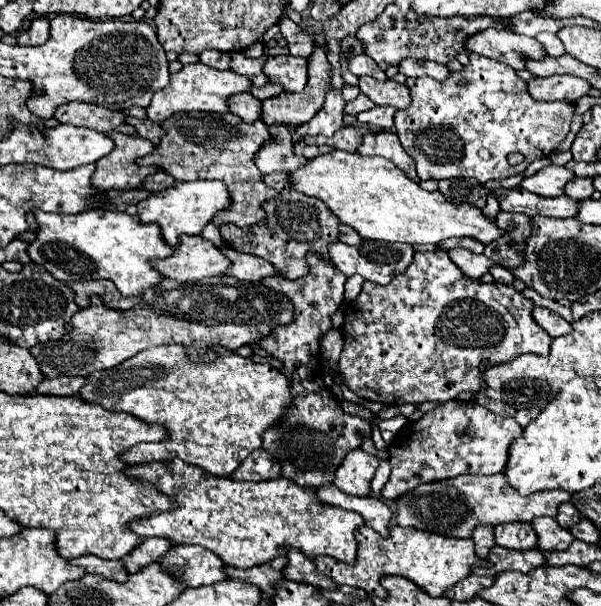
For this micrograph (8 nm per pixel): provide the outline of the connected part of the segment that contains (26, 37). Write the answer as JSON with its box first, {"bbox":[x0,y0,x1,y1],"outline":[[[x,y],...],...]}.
{"bbox":[16,17,50,45],"outline":[[[36,17],[32,19],[30,23],[30,29],[26,31],[20,31],[16,35],[18,39],[18,45],[42,45],[46,39],[50,37],[50,25],[48,25],[48,19],[46,17]]]}

